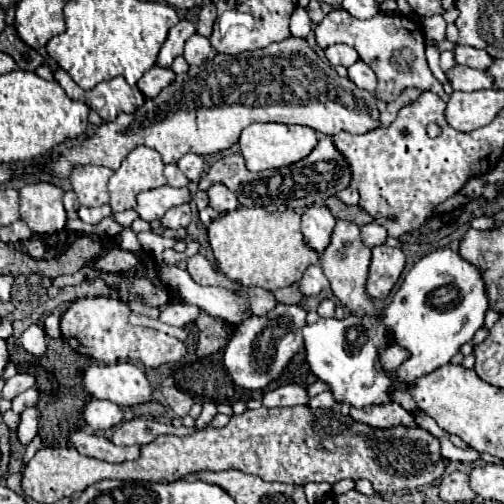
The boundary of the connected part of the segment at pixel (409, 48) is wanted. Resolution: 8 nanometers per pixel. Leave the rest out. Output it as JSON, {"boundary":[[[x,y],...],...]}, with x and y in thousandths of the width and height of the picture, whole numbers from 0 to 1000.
{"boundary":[[[661,18],[645,30],[645,38],[625,54],[625,89],[645,97],[665,85],[696,89],[720,125],[728,125],[748,149],[748,192],[764,204],[804,173],[831,173],[843,181],[867,185],[879,200],[891,196],[875,165],[855,149],[843,121],[843,73],[835,50],[792,26],[760,26],[752,22],[744,34],[712,42],[696,34],[685,18]]]}

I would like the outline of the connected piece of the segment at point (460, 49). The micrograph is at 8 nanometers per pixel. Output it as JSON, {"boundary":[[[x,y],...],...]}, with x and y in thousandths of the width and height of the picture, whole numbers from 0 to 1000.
{"boundary":[[[903,89],[899,105],[903,105],[903,121],[911,129],[927,129],[927,133],[938,133],[938,137],[966,137],[966,129],[974,129],[974,121],[978,121],[966,109],[966,101],[927,93],[927,89]]]}

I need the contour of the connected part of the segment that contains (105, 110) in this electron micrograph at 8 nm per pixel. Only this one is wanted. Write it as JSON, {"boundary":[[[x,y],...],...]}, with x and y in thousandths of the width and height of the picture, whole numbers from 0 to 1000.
{"boundary":[[[125,137],[109,141],[109,161],[129,177],[141,196],[165,200],[169,208],[188,216],[204,240],[228,240],[236,224],[268,224],[292,196],[272,173],[260,173],[244,153],[196,165],[181,181],[169,181],[149,169],[149,161]]]}

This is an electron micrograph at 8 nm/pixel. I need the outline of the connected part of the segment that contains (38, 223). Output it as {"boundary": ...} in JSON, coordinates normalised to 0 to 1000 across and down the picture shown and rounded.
{"boundary":[[[77,359],[58,363],[38,375],[42,395],[42,435],[54,438],[54,446],[73,466],[105,466],[121,462],[129,450],[129,415],[125,415],[125,375]]]}

